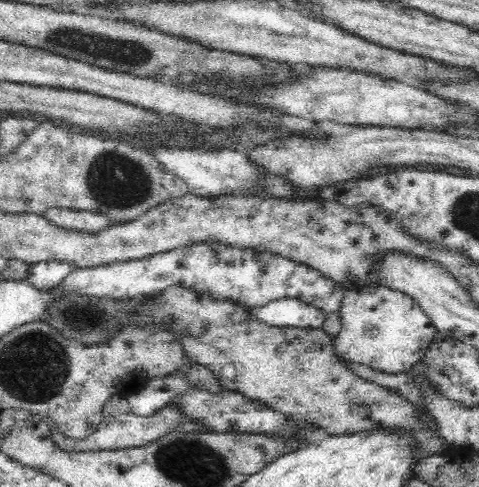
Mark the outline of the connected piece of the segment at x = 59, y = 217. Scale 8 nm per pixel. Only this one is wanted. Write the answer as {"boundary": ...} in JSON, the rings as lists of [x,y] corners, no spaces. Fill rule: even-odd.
{"boundary":[[[50,208],[45,211],[45,219],[52,224],[71,231],[96,232],[112,224],[107,216],[95,212],[78,212],[66,208]]]}

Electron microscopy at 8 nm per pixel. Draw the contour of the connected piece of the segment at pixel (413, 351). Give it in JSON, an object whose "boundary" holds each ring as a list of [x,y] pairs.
{"boundary":[[[366,283],[362,288],[348,286],[343,289],[343,297],[339,308],[339,321],[341,324],[338,336],[334,338],[334,354],[342,360],[352,361],[353,364],[368,365],[378,372],[389,374],[408,373],[413,366],[424,359],[434,344],[434,338],[439,330],[432,325],[428,315],[412,297],[400,292],[398,289],[388,288],[378,284]]]}

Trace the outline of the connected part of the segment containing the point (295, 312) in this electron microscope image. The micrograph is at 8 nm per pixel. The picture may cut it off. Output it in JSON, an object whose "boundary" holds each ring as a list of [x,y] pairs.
{"boundary":[[[280,299],[250,311],[249,316],[268,326],[320,329],[325,321],[321,310],[298,299]]]}

